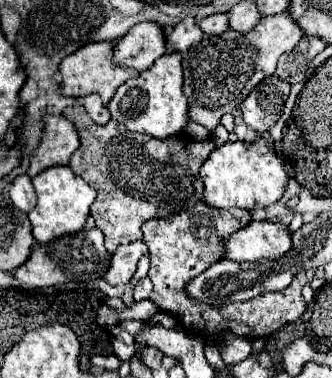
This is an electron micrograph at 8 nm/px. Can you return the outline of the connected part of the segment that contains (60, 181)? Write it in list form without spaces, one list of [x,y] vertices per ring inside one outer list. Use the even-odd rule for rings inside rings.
[[[56,165],[52,169],[46,169],[44,173],[38,173],[32,179],[32,183],[38,195],[38,203],[28,213],[28,219],[32,223],[32,233],[36,241],[44,243],[60,235],[76,233],[84,227],[86,217],[90,213],[90,205],[94,203],[96,191],[82,177],[78,177],[68,165]]]

